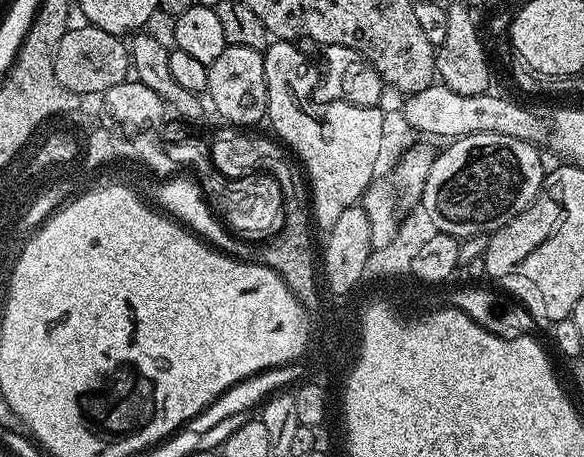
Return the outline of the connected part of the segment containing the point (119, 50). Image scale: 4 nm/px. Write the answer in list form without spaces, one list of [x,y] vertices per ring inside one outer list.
[[[81,23],[78,29],[77,26],[70,27],[63,39],[59,39],[59,47],[55,47],[55,79],[59,79],[59,83],[72,93],[103,94],[107,87],[126,81],[130,73],[128,44],[118,34],[108,33],[94,25]]]

